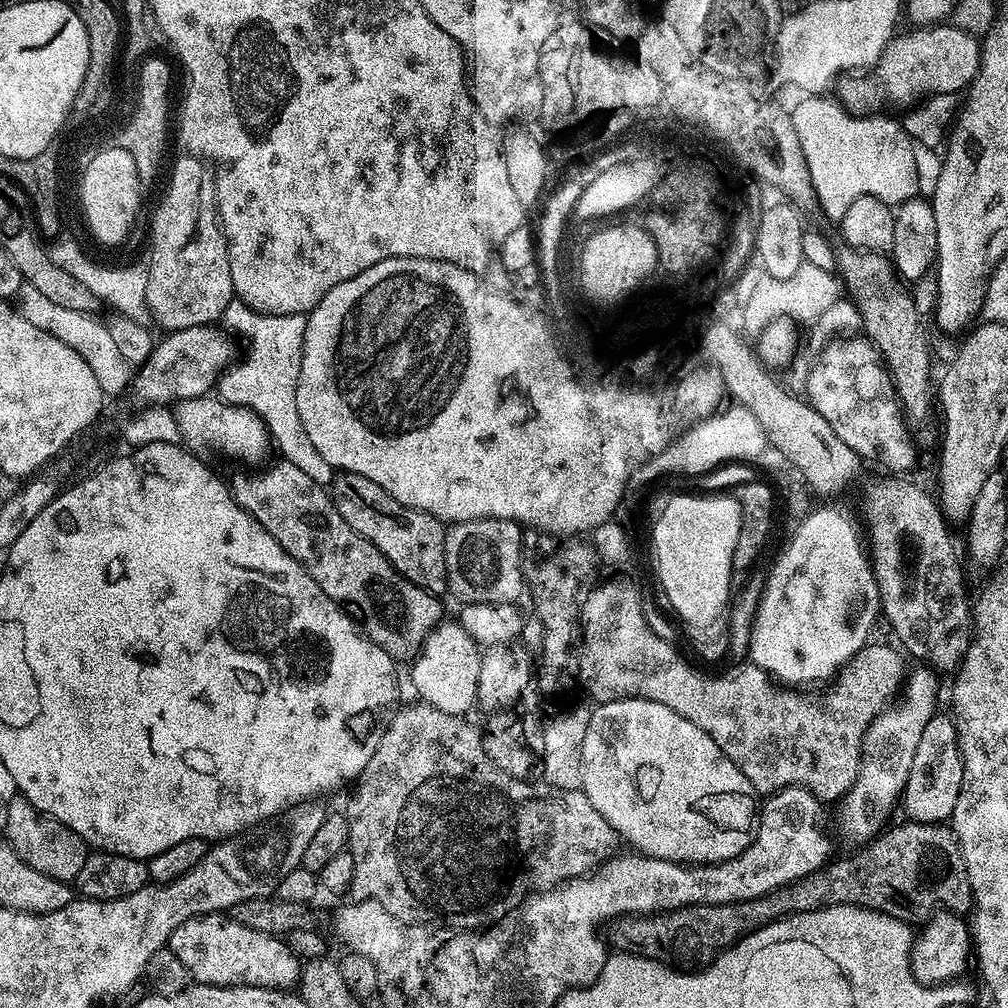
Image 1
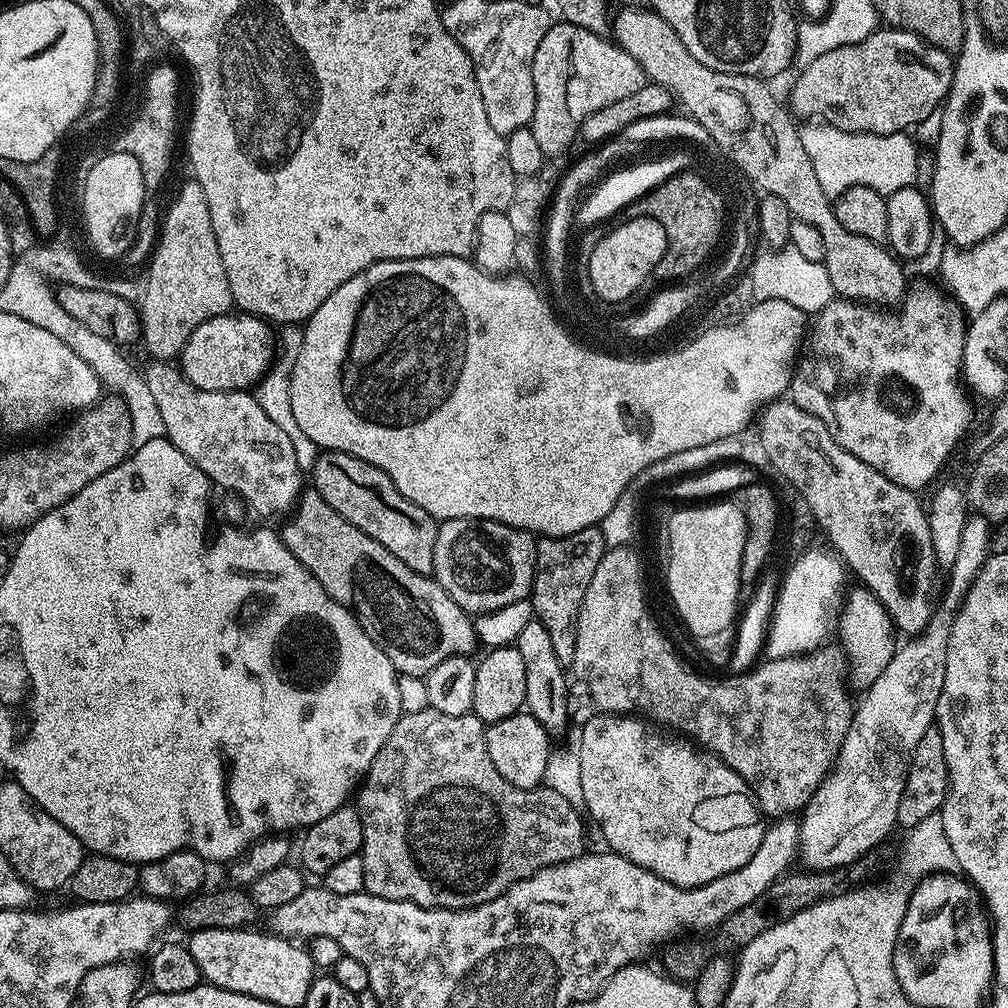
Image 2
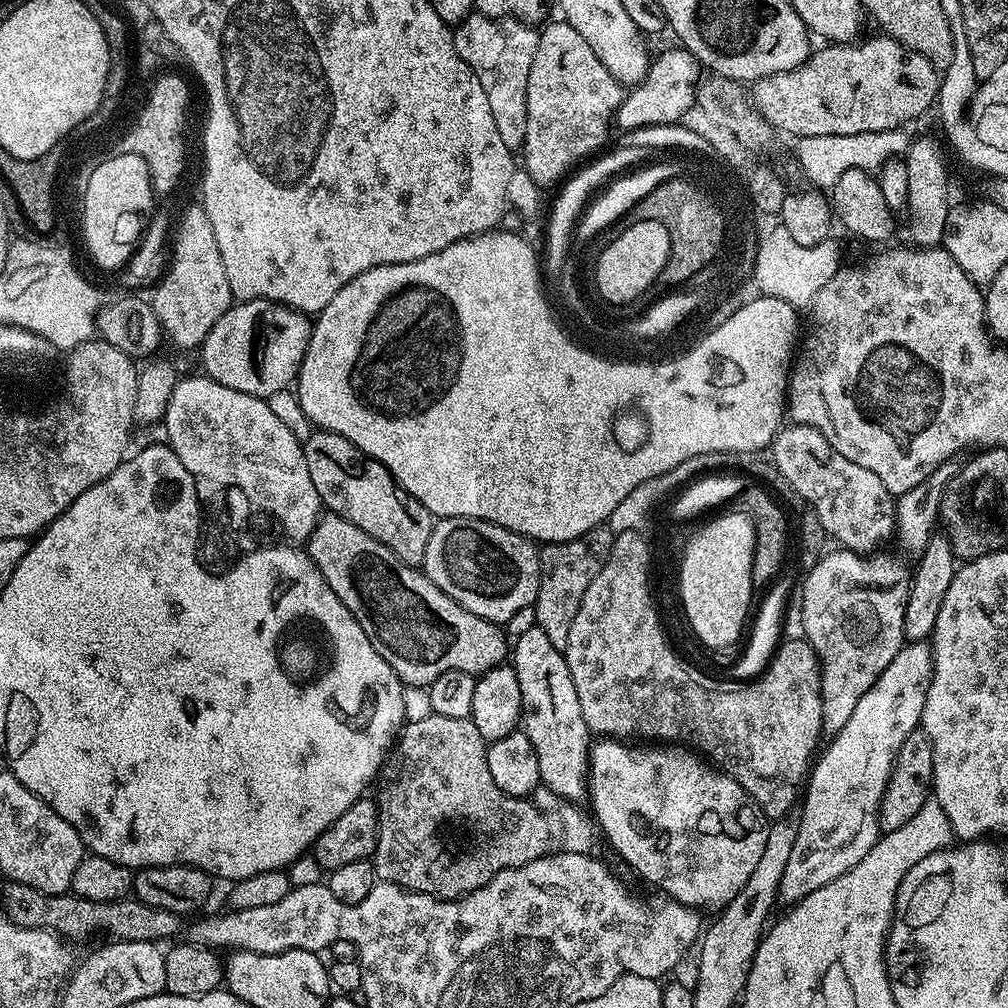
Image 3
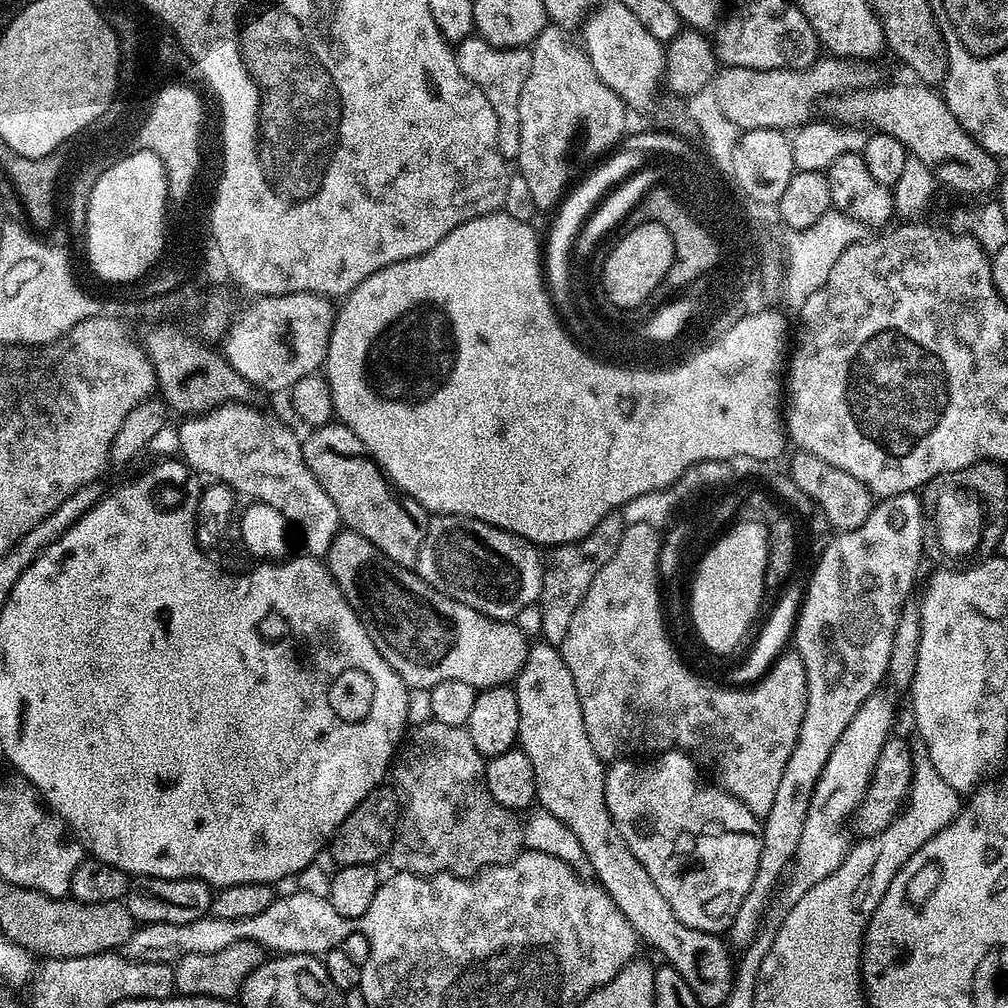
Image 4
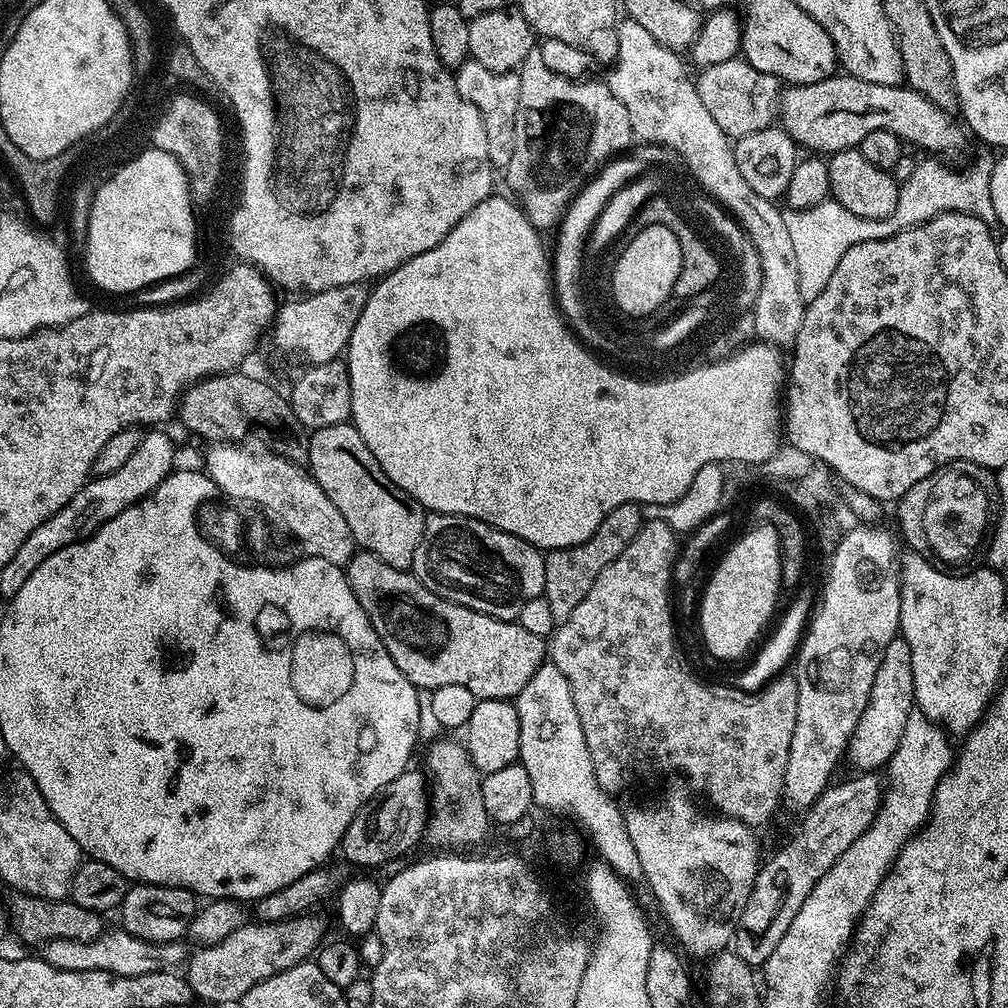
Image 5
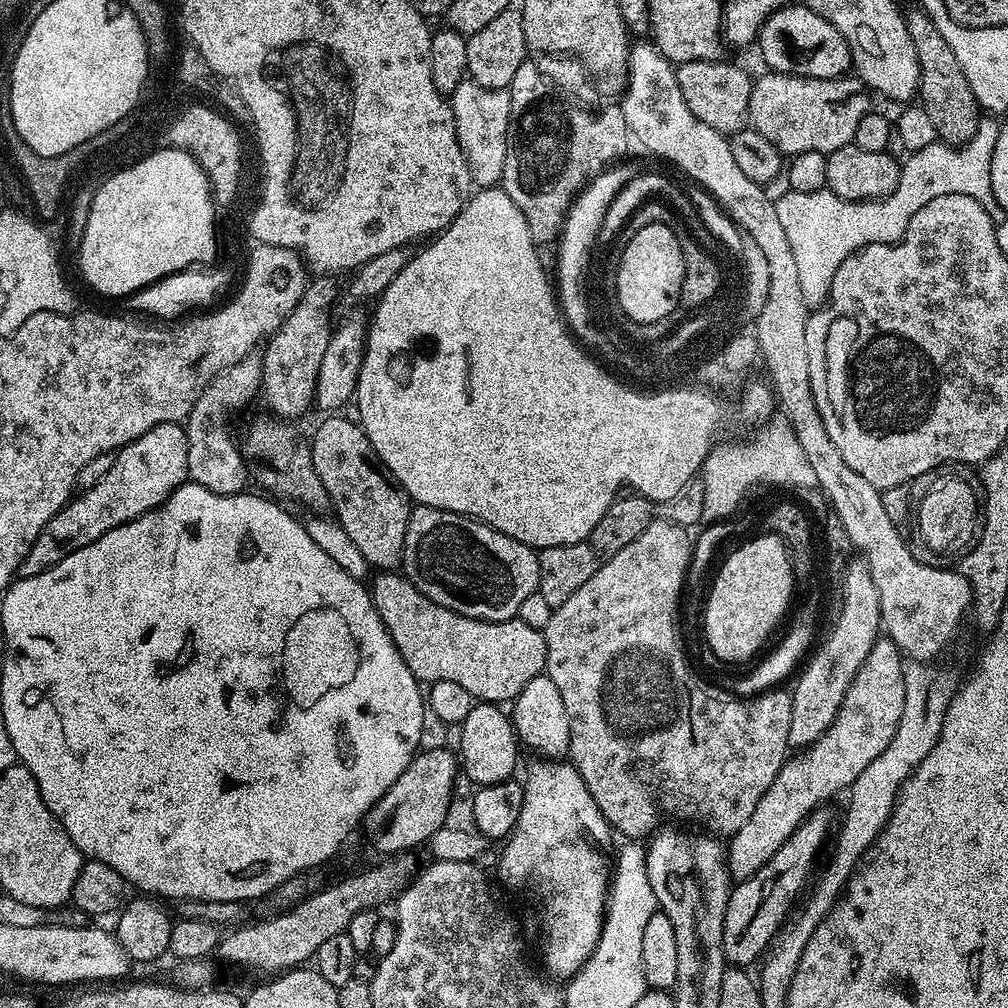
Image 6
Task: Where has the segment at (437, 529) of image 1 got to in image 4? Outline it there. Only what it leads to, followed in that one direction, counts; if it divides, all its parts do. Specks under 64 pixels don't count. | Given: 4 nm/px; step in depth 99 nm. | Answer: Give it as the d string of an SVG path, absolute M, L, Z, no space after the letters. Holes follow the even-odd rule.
M329 422L313 427L309 432L312 433L302 440L304 461L322 490L330 494L334 506L338 506L341 525L378 546L380 553L390 558L390 562L415 569L418 550L422 550L428 529L428 509L394 487L384 469L364 449L354 430L339 422Z

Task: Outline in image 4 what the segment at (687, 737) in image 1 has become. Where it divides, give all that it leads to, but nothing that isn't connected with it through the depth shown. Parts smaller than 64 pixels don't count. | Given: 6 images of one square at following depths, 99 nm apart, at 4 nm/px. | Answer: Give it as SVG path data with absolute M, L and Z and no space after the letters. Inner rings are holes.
M662 752L643 762L625 758L609 763L604 774L604 789L618 834L626 838L626 846L630 846L634 858L646 866L646 874L662 890L662 898L670 902L670 910L678 914L678 922L686 922L694 930L727 933L746 894L750 894L754 873L758 871L764 833L761 817L750 814L738 798L705 779L696 761L684 752Z

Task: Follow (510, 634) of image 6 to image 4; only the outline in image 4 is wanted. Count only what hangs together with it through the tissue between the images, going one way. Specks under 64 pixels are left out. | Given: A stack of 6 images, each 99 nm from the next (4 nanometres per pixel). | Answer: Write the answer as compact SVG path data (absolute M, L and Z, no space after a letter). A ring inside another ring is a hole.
M341 530L334 538L326 557L328 573L342 590L346 602L360 616L366 634L374 642L378 654L402 678L409 689L425 688L431 690L440 682L464 682L475 690L508 686L528 657L529 637L514 622L495 620L482 614L438 590L434 590L423 578L410 568L403 568L390 558L386 558L362 534Z

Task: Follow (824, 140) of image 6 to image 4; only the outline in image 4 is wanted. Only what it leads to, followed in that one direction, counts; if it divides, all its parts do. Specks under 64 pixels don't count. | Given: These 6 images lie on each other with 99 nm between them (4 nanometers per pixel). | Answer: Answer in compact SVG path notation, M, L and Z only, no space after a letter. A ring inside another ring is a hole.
M919 82L911 83L890 84L886 88L884 88L885 86L858 88L837 95L829 103L833 104L828 108L827 119L845 128L875 130L898 138L898 142L902 142L902 146L906 146L911 155L917 156L926 166L932 168L934 176L943 187L945 184L946 187L953 188L954 191L961 192L964 196L976 196L972 198L987 197L984 196L987 192L995 193L1002 175L1002 169L996 165L999 164L997 157L991 156L985 148L978 146L976 139L962 127L958 118L954 118L954 114L950 114L950 106L935 87Z

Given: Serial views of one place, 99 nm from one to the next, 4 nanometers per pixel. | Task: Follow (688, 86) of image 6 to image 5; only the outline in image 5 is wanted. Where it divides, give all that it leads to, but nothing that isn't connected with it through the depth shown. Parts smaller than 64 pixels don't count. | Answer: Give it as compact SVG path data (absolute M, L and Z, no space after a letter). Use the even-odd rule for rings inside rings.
M743 58L718 62L705 67L699 74L701 76L695 77L698 98L702 98L702 106L710 110L714 122L718 122L729 138L754 134L754 130L762 130L773 123L782 91L782 82L777 76L754 70Z

